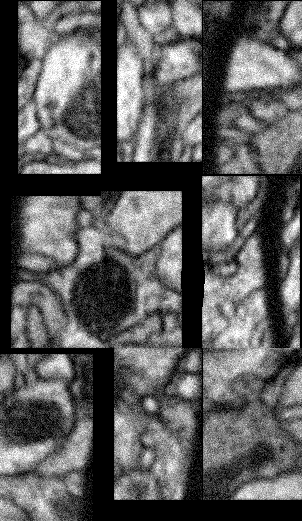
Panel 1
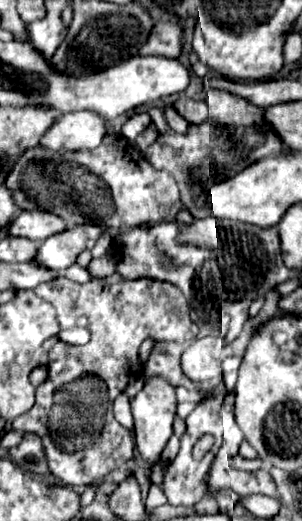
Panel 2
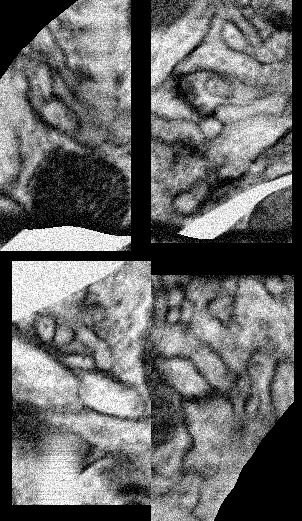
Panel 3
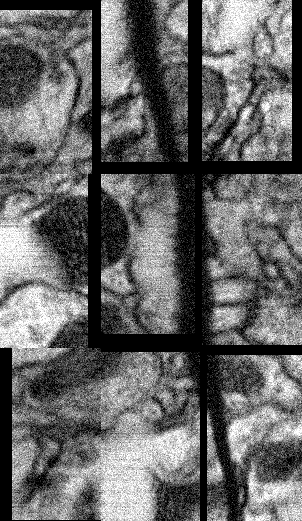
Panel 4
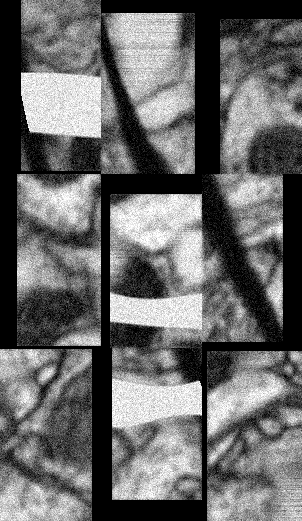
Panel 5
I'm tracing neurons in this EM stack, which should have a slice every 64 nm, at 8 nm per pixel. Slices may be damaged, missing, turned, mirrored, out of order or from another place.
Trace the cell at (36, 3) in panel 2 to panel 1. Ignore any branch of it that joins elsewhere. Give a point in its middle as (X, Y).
(57, 365)

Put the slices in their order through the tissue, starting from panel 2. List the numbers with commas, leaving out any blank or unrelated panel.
2, 5, 3, 4, 1

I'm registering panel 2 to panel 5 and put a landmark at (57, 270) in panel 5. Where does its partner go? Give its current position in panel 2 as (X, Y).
(250, 105)

